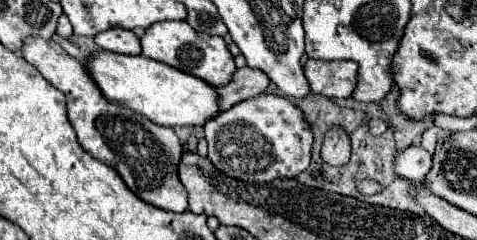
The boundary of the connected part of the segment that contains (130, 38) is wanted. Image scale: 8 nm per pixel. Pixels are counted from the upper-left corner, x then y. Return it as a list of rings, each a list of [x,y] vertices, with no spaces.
[[[105,30],[95,36],[95,42],[101,50],[115,52],[115,54],[141,54],[141,44],[139,38],[131,30]]]

